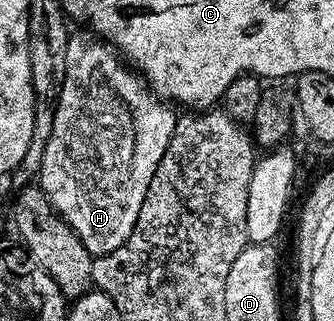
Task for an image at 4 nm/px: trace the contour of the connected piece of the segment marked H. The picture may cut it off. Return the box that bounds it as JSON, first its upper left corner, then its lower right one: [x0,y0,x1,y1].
[37,30,176,257]

